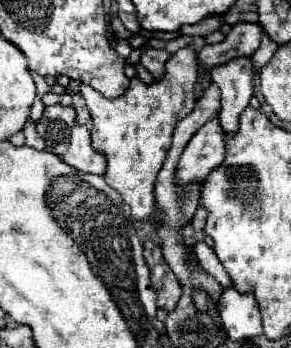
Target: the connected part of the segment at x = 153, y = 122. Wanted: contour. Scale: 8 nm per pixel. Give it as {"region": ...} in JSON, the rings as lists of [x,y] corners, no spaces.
{"region":[[[192,45],[176,51],[166,61],[166,71],[162,79],[152,83],[140,81],[140,77],[130,79],[130,87],[118,99],[102,97],[90,85],[82,85],[80,93],[92,115],[92,145],[102,151],[108,159],[108,169],[104,173],[106,183],[116,189],[122,199],[132,207],[134,219],[148,219],[154,213],[152,189],[156,175],[164,157],[172,145],[172,133],[178,121],[194,109],[192,87],[198,79],[198,61]]]}

